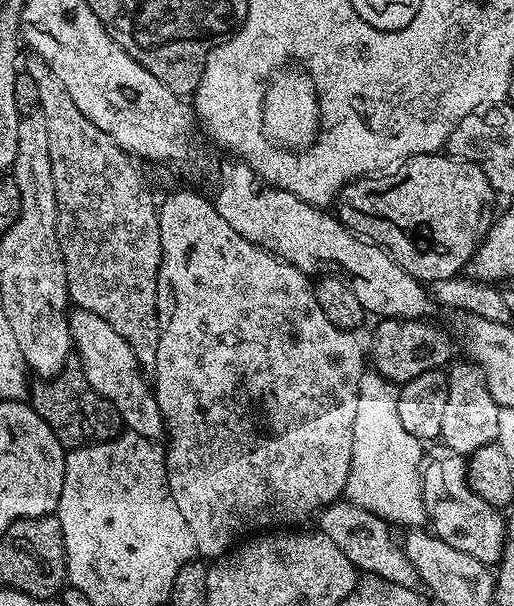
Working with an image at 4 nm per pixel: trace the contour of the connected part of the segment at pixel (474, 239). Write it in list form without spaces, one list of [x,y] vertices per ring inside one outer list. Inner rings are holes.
[[[435,153],[414,155],[397,164],[389,173],[349,183],[338,194],[336,214],[349,231],[384,248],[412,278],[435,285],[442,279],[457,276],[473,259],[474,252],[495,221],[494,199],[496,193],[480,165],[455,159],[446,153]]]

